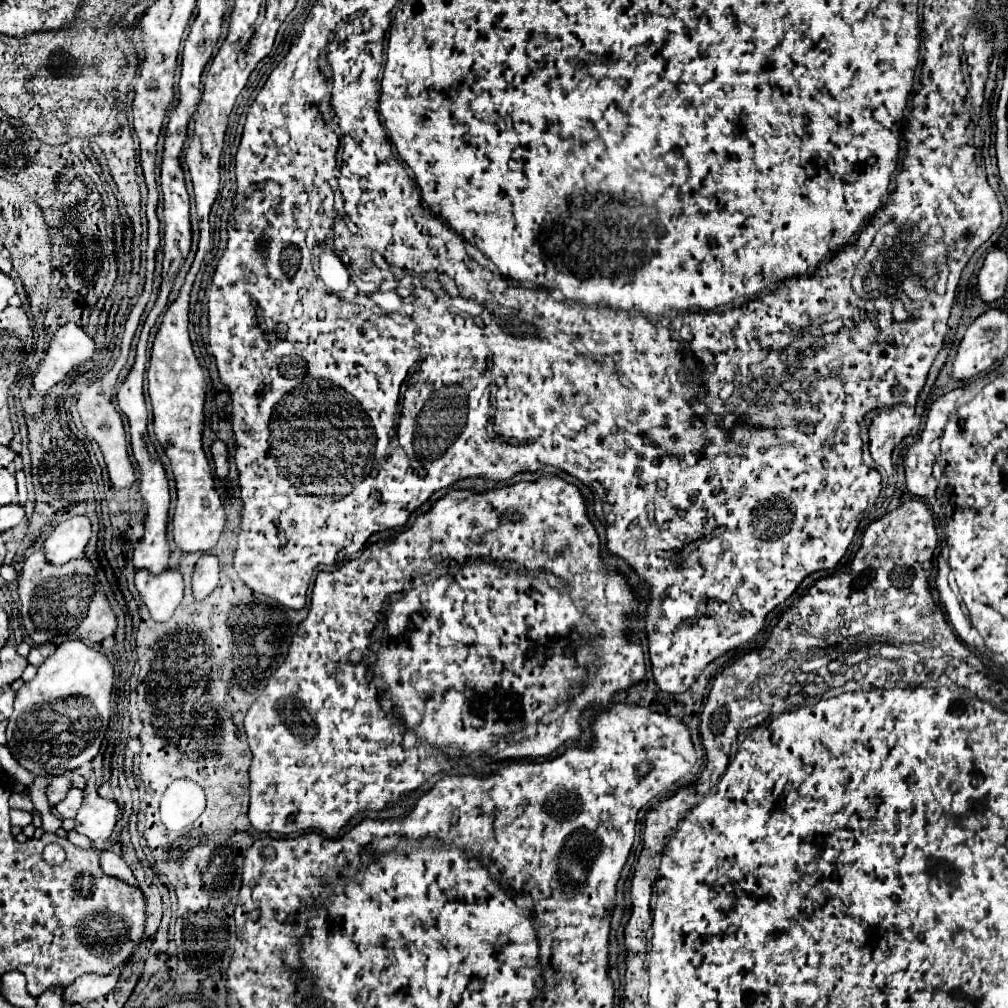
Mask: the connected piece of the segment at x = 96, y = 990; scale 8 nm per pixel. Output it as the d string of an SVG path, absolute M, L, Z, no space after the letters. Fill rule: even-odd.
M113 968L107 976L95 976L95 974L83 974L79 976L73 984L69 984L65 988L65 1000L67 1002L89 1002L89 1000L95 1000L103 994L109 994L117 980L119 980L119 974L121 974L121 968Z

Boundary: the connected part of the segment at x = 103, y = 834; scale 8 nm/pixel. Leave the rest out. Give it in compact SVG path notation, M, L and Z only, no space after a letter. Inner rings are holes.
M89 782L83 790L83 804L75 818L75 830L95 842L109 842L117 824L117 814L117 802L101 798L93 782Z

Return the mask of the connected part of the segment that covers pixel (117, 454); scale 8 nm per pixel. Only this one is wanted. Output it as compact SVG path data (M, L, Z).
M145 284L143 288L143 294L141 298L137 300L137 304L133 306L129 318L127 318L127 324L125 324L125 334L123 334L123 344L121 344L121 358L117 360L117 364L111 368L111 372L105 372L105 376L93 380L89 386L85 386L79 394L79 402L77 402L77 408L79 408L79 414L81 414L81 422L87 430L87 434L101 446L101 452L103 452L103 458L105 458L105 464L107 464L107 470L109 470L109 478L113 482L113 486L117 488L129 488L135 484L137 476L135 476L135 468L129 460L129 454L127 454L127 436L125 436L125 430L123 430L123 420L121 420L121 414L115 410L113 406L113 388L115 388L115 382L117 382L117 376L119 376L119 370L123 368L125 364L125 356L129 352L129 344L131 344L131 338L139 326L139 320L141 320L141 314L149 302L149 296L147 294L149 284Z

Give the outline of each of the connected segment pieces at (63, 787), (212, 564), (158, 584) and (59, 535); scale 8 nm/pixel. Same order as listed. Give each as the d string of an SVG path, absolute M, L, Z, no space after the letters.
M55 776L51 778L51 784L47 788L47 798L49 798L49 804L51 806L57 806L61 800L65 800L67 792L73 788L71 780L67 776Z
M203 554L193 572L193 594L197 600L209 596L219 584L219 558L215 554Z
M165 568L159 576L137 570L135 586L157 622L169 620L183 598L183 576L177 568Z
M73 516L51 532L45 540L47 558L53 564L65 564L69 560L85 556L85 546L91 538L91 522L87 516Z

